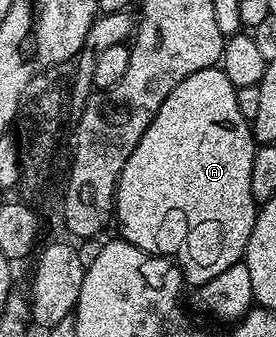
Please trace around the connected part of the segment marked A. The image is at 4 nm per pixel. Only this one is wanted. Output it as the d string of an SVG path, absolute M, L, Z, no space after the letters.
M214 66L183 78L183 82L179 82L179 86L167 94L151 126L147 126L143 138L139 138L131 158L127 158L121 175L117 177L115 224L117 220L121 227L120 239L139 246L139 250L144 252L169 256L180 246L181 236L187 235L189 228L210 224L213 228L229 228L229 236L223 237L214 246L213 252L217 256L202 258L202 270L214 276L238 263L245 255L245 247L259 211L258 201L251 194L254 151L253 129L250 121L239 114L237 88L228 80L223 68Z

